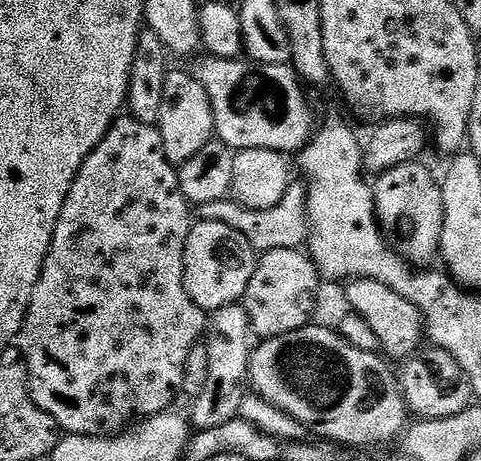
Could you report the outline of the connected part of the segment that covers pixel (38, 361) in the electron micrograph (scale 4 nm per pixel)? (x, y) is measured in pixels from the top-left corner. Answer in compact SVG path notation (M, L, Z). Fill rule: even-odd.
M130 115L116 117L111 122L111 130L107 132L105 139L85 159L65 199L65 207L61 207L61 215L53 231L53 243L43 264L41 279L37 279L37 287L33 287L33 299L29 303L29 311L23 320L23 329L17 338L17 348L23 353L31 376L31 397L37 403L37 407L41 407L41 411L53 415L64 434L114 437L140 419L156 417L158 413L166 413L174 406L171 404L174 403L175 396L180 396L183 388L185 359L189 359L189 351L193 351L193 347L204 340L209 320L209 314L201 307L197 307L193 299L189 299L183 286L183 256L192 224L192 206L181 191L178 168L172 165L165 155L158 128L141 123Z

